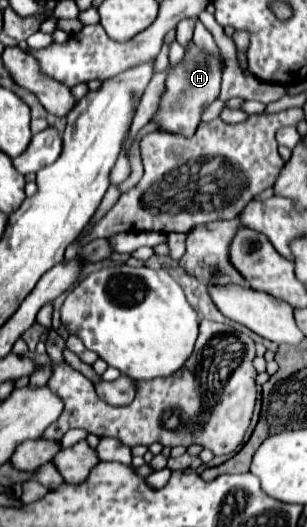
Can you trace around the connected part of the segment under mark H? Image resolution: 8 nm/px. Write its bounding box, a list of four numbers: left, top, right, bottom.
[154,45,222,137]

